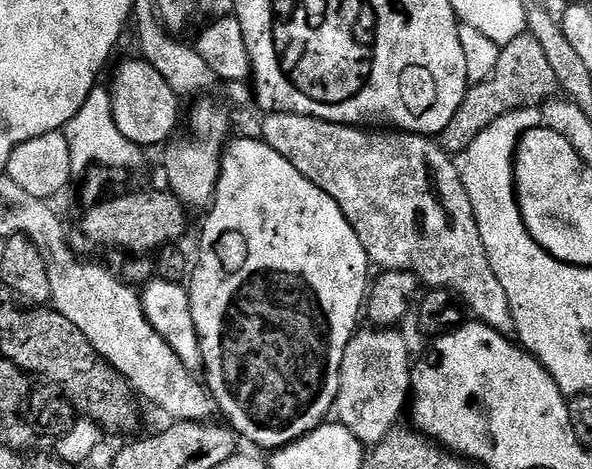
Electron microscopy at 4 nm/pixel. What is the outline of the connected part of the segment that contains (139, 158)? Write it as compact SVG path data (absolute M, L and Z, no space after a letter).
M98 84L93 88L86 104L78 108L78 112L64 127L63 133L70 148L73 175L84 176L93 168L104 168L100 166L109 166L112 170L132 170L144 162L145 151L126 140L126 136L118 132L118 124L114 124L112 91L107 85Z

